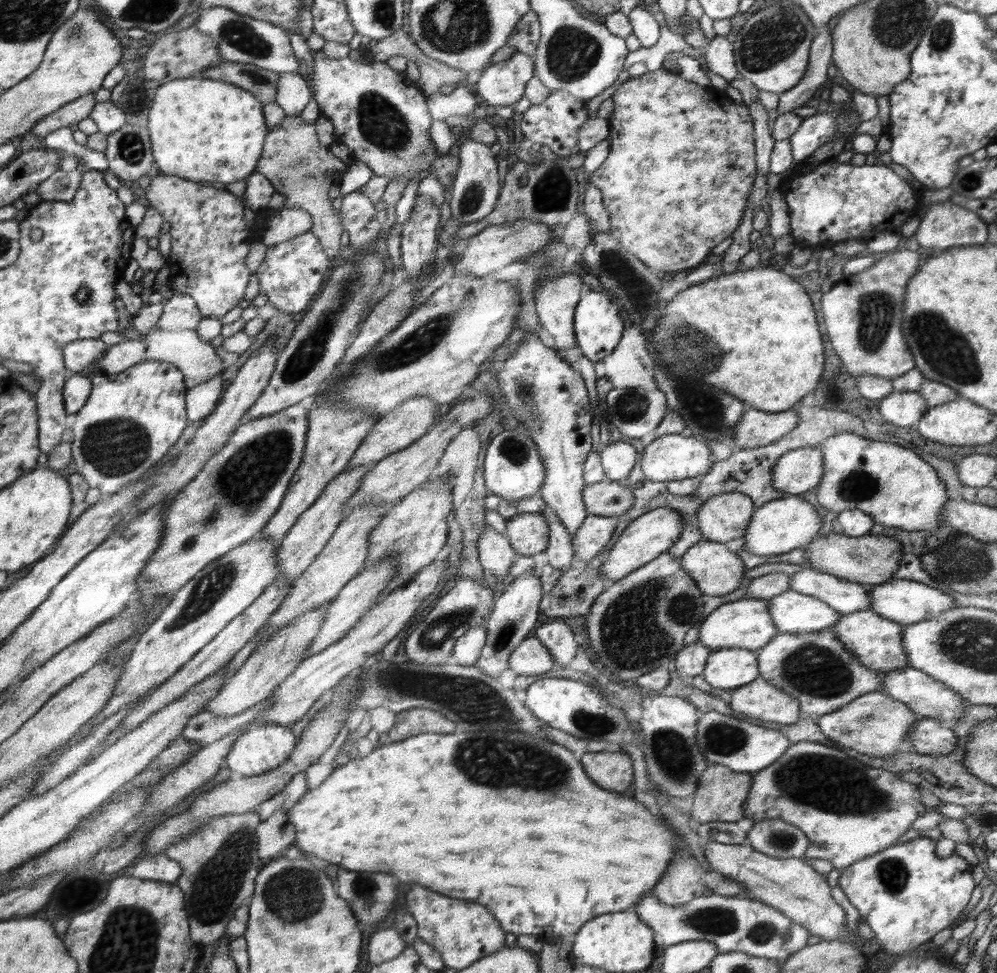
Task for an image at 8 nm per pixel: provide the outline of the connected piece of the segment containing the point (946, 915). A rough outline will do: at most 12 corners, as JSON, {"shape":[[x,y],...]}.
{"shape":[[918,837],[857,860],[839,886],[874,947],[912,952],[976,886]]}

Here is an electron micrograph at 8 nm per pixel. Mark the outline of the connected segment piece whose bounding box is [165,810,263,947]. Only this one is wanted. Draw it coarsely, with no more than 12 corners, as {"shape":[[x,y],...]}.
{"shape":[[254,810],[166,849],[184,868],[189,932],[227,935],[263,863]]}

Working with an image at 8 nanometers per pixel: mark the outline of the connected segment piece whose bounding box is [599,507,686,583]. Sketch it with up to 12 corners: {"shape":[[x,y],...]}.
{"shape":[[639,516],[610,545],[599,575],[614,583],[666,554],[685,517]]}

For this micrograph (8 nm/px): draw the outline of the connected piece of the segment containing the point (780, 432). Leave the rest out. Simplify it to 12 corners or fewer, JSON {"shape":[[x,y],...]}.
{"shape":[[748,408],[731,432],[738,449],[776,443],[800,423],[796,411]]}

